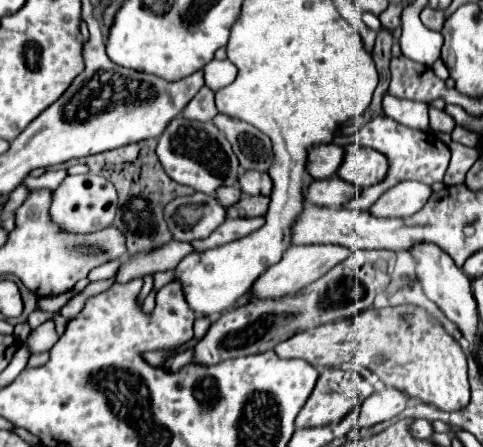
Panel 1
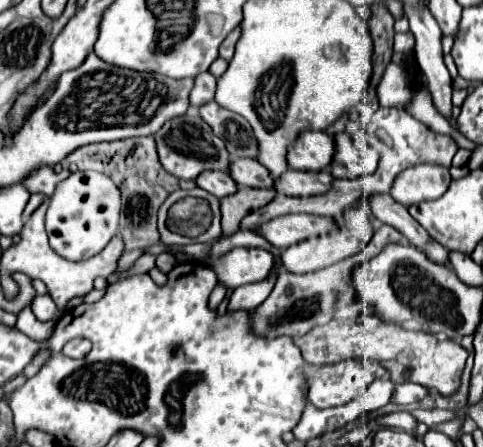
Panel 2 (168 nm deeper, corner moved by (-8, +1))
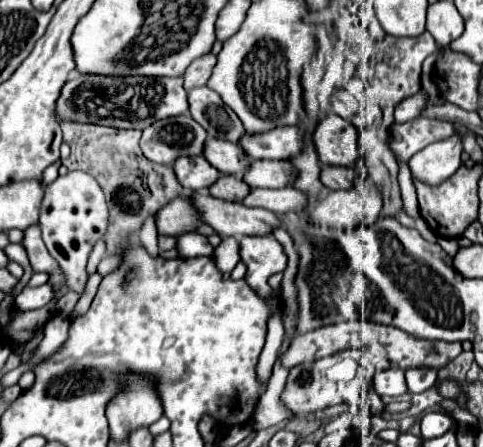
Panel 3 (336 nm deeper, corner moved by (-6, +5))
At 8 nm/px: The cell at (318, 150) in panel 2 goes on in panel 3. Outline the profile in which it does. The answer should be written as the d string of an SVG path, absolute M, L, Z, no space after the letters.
M274 127L264 133L244 133L238 141L250 159L290 159L302 149L300 127Z

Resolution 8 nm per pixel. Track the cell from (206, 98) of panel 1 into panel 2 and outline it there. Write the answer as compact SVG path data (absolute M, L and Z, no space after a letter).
M208 71L200 73L196 77L196 85L190 95L190 105L200 109L202 105L214 101L214 95L216 95L216 77L212 77Z

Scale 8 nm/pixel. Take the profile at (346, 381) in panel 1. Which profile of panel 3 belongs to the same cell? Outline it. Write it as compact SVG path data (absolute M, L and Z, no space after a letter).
M346 349L330 357L318 359L314 363L302 363L292 367L286 377L286 385L280 399L286 407L290 407L290 411L298 415L306 415L310 411L324 409L328 405L354 403L362 393L368 391L372 375L374 375L374 365L368 361L368 357L364 357L364 353L358 349Z

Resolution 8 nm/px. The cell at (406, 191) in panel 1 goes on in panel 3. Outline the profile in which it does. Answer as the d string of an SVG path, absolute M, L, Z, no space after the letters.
M454 133L450 139L430 143L408 161L412 169L412 177L422 179L424 183L430 185L438 185L446 181L460 167L462 151L464 149L462 149L460 133Z

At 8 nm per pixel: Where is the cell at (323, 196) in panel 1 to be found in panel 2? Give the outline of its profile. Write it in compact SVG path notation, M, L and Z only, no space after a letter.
M286 171L280 179L276 179L274 189L292 197L310 197L322 195L332 189L332 173L328 171Z

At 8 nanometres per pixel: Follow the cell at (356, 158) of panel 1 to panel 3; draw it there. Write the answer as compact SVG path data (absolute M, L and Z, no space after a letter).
M326 115L318 123L312 139L324 165L350 167L360 157L358 131L354 131L354 125L350 121L338 115Z

